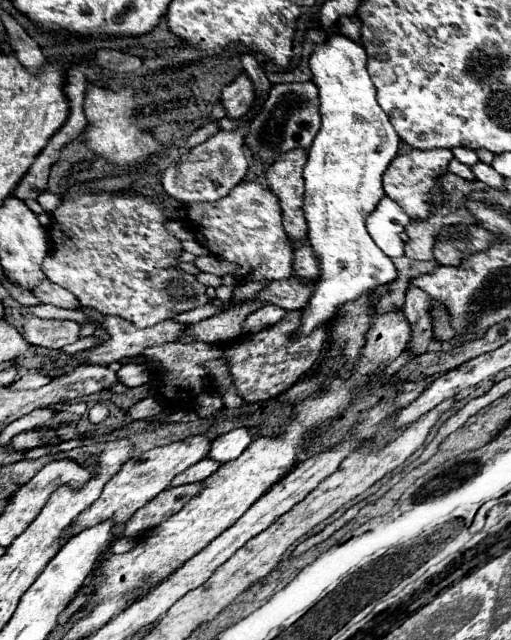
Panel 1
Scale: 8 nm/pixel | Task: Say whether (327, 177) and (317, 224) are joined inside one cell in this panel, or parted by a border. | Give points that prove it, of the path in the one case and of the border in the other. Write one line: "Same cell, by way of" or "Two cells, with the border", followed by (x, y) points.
Same cell, by way of (319, 200)

